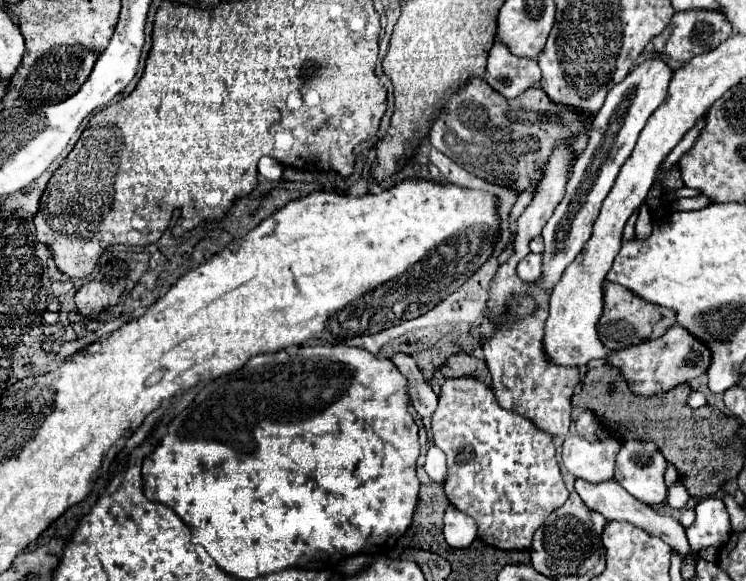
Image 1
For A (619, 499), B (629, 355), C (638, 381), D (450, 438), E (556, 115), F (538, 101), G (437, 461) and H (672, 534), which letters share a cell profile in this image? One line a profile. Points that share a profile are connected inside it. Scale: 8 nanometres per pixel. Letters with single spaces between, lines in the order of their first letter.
A H
B C
D
E F
G

